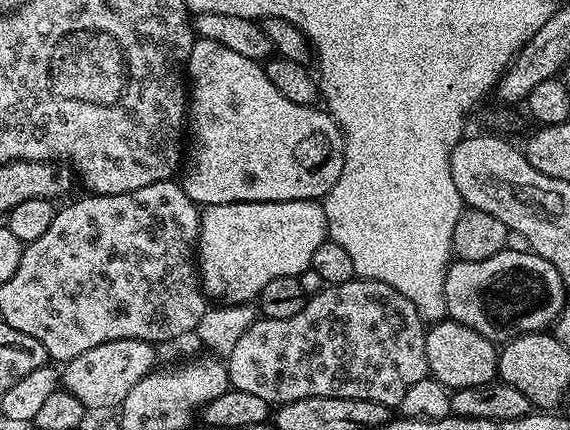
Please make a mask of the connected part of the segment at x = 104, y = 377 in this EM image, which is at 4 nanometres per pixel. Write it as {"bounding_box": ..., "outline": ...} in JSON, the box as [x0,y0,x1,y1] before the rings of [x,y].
{"bounding_box":[59,339,157,410],"outline":[[[115,339],[111,343],[99,343],[99,347],[91,347],[91,351],[83,351],[83,355],[75,355],[75,359],[64,362],[59,373],[60,384],[85,405],[86,410],[116,410],[123,399],[127,399],[131,387],[154,372],[157,353],[153,349],[156,349],[154,342],[139,339]]]}

